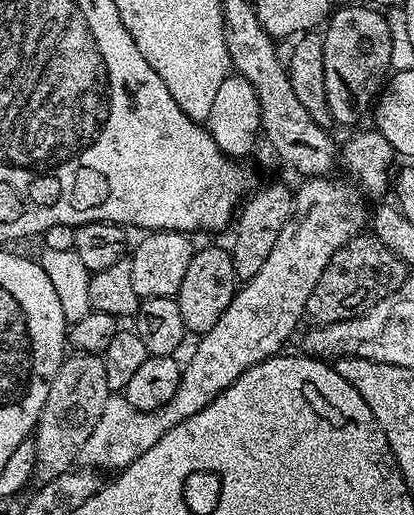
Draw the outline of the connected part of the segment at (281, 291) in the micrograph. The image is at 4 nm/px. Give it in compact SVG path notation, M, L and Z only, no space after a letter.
M328 176L310 177L302 180L301 186L296 186L293 194L293 213L289 216L288 223L279 231L279 239L275 239L275 247L271 247L271 255L267 255L267 260L263 263L259 275L255 275L250 281L244 282L238 288L237 294L231 299L227 311L219 318L219 323L211 327L211 331L200 334L197 346L193 349L193 354L189 357L189 362L184 362L181 370L181 382L171 395L171 399L163 407L155 411L139 411L127 403L123 395L110 395L107 403L103 403L103 415L99 415L99 423L95 423L95 428L91 430L91 435L87 435L87 443L83 443L81 455L79 458L82 466L88 467L94 471L101 469L113 469L120 471L127 468L143 451L148 451L171 431L171 427L179 427L183 419L191 419L203 407L207 407L224 389L239 375L243 375L251 367L268 359L268 357L280 354L282 352L281 344L292 335L297 329L297 324L303 321L305 317L305 308L307 299L311 291L319 283L319 279L325 274L327 263L331 263L331 255L343 247L351 238L358 236L361 229L367 225L367 209L357 201L349 201L349 193L345 189L340 189L335 182L329 181Z

